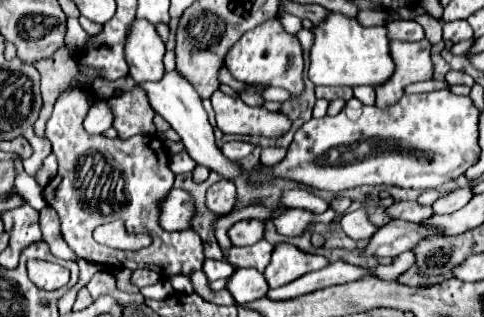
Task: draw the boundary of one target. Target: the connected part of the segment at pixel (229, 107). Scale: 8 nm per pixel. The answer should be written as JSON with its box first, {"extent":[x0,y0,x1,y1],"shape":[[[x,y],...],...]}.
{"extent":[211,90,293,140],"shape":[[[221,90],[211,96],[211,104],[217,114],[217,128],[225,134],[249,134],[275,140],[289,132],[293,124],[283,112],[247,106],[241,98],[233,98]]]}

